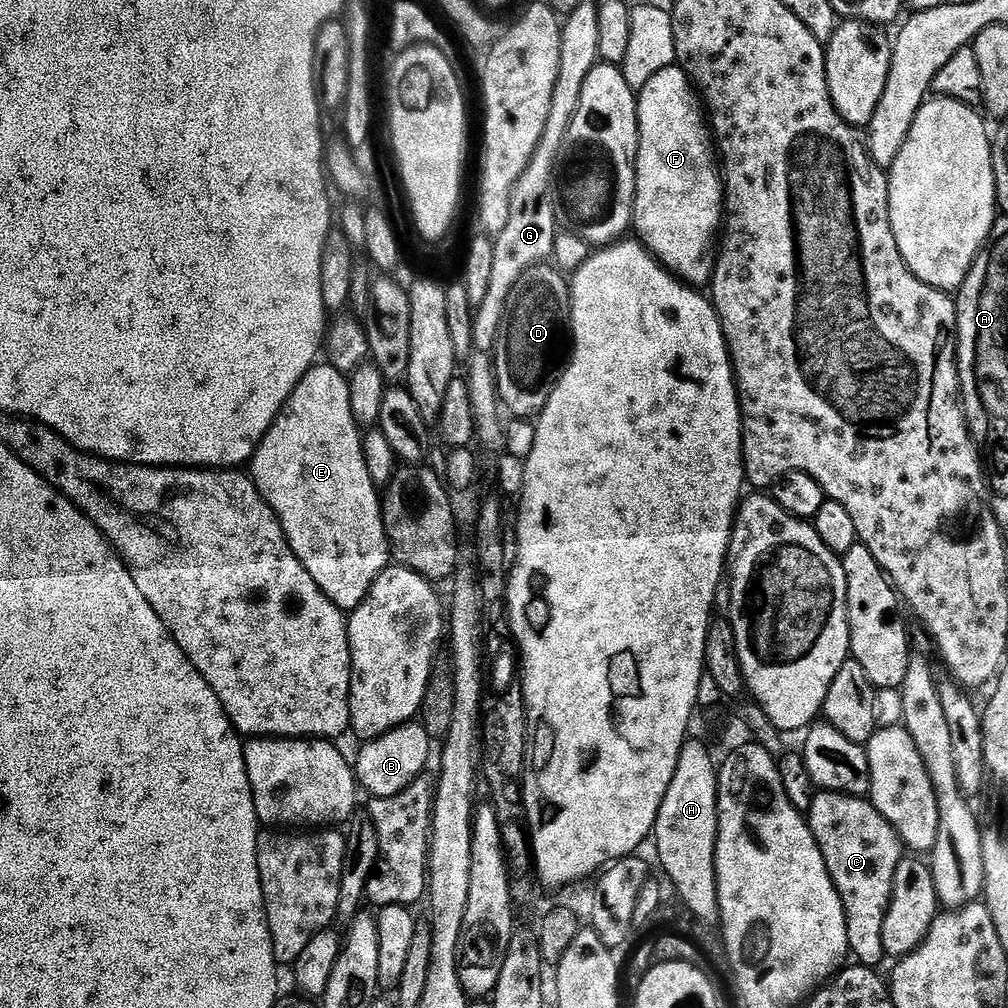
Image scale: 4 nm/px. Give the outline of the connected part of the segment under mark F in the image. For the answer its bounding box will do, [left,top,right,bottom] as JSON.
[632,66,726,286]

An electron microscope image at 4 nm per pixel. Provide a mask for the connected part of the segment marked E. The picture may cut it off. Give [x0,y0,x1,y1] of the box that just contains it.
[250,362,390,610]

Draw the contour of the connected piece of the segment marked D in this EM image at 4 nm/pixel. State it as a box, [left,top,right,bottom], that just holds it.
[494,266,572,418]

